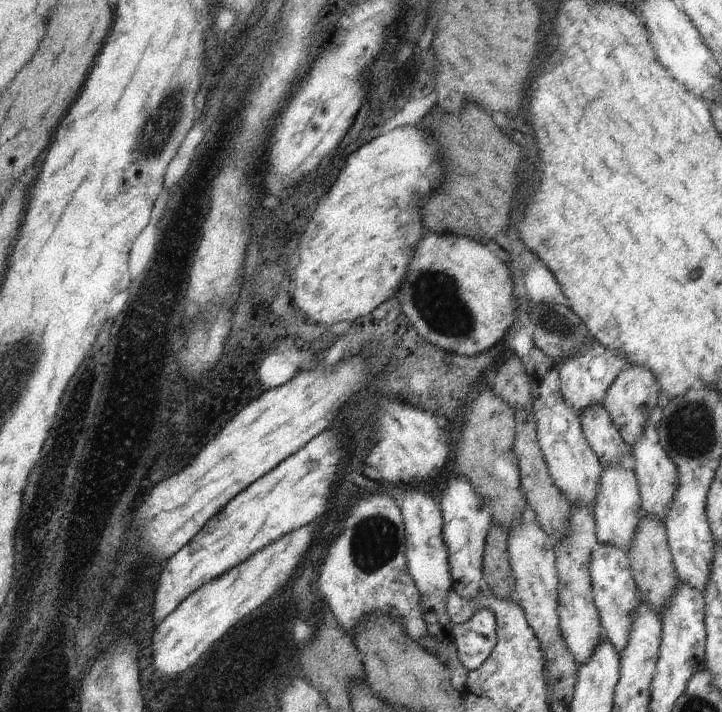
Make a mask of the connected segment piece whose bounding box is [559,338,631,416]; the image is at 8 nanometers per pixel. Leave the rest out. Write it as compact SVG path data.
M595 338L591 343L586 340L586 346L579 353L570 355L559 364L563 396L579 416L595 405L603 404L618 376L631 365L624 351L613 350Z

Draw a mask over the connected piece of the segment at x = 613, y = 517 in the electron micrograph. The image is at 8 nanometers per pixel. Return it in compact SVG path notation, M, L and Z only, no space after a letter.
M633 465L604 467L602 490L594 508L598 526L598 539L602 545L613 545L629 552L644 517L638 478Z

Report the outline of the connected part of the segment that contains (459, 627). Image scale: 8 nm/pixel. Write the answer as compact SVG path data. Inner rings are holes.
M483 608L469 622L453 623L458 655L467 670L476 671L493 654L498 643L498 620L492 610Z

